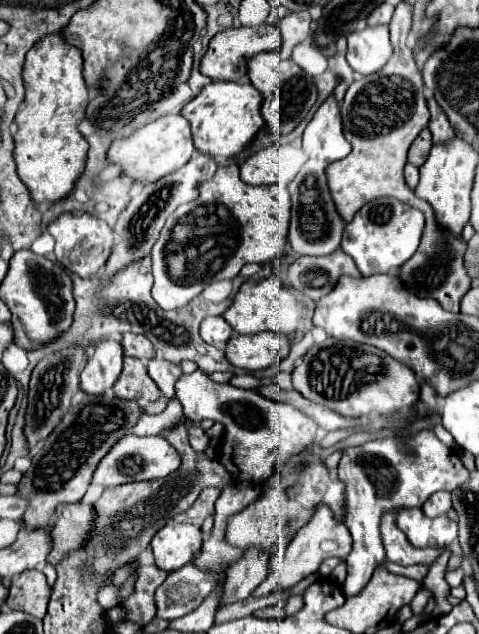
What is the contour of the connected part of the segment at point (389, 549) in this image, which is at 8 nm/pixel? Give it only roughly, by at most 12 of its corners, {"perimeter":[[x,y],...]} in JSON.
{"perimeter":[[394,510],[382,516],[386,560],[432,566],[450,546],[418,550],[396,526]]}

